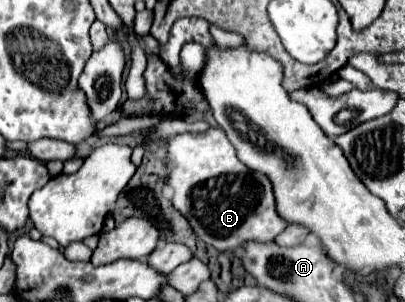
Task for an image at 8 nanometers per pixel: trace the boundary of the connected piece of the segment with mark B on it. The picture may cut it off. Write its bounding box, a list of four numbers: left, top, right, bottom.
[168,127,288,251]

